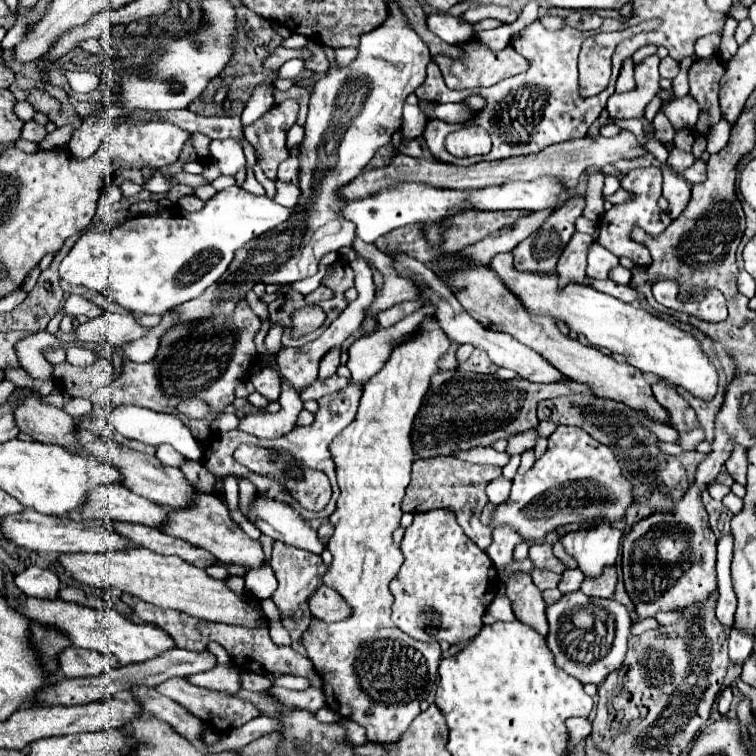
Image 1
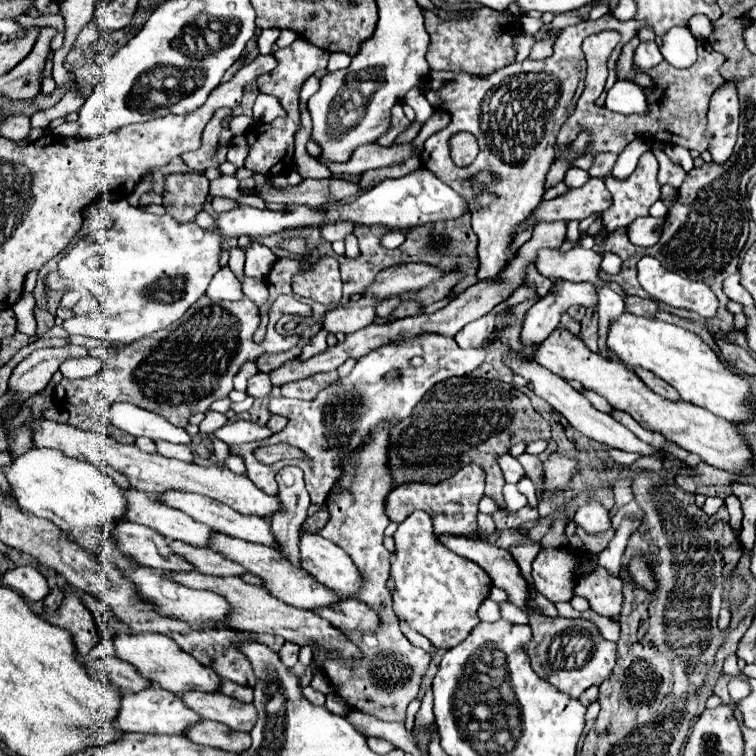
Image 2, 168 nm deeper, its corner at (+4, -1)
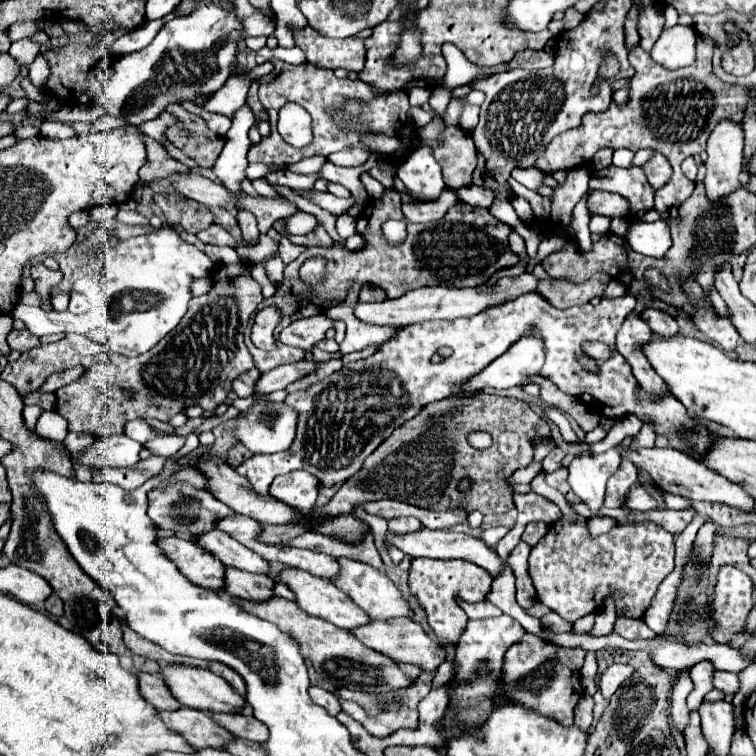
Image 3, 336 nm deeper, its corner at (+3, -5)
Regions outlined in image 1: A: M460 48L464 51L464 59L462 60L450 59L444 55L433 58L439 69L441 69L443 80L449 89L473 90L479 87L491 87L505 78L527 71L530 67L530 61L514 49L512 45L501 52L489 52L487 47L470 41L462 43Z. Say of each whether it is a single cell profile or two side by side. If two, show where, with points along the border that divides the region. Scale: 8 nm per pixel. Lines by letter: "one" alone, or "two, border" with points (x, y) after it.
A: one

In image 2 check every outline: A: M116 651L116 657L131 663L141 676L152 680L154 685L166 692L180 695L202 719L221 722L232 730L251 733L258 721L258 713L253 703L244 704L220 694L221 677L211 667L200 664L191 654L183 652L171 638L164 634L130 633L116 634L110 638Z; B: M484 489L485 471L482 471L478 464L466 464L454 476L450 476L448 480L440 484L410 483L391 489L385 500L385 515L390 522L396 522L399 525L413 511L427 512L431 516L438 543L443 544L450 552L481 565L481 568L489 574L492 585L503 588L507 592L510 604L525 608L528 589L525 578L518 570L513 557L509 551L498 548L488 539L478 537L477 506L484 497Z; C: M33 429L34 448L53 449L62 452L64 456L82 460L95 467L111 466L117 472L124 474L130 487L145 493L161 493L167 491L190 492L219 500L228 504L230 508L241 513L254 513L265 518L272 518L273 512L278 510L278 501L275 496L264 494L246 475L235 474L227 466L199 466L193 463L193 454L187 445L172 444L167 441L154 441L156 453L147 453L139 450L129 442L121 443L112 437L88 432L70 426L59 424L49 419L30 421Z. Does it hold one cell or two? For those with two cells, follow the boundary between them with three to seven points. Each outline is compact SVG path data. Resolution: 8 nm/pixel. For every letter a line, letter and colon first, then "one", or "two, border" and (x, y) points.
A: two, border (219, 692), (209, 693), (190, 690), (184, 691), (180, 695)
B: two, border (436, 535), (439, 533), (454, 533), (456, 535), (463, 534), (477, 537)
C: two, border (156, 453), (165, 457), (192, 462)

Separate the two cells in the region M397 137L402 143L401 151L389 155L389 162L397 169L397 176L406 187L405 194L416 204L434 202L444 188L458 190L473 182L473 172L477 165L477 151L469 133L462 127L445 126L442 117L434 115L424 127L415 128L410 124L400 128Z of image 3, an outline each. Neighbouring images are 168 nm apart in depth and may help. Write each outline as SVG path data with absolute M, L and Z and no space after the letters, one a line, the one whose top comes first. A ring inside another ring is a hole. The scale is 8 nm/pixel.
M434 115L433 120L425 124L424 127L417 129L410 124L404 125L400 128L397 137L400 139L403 149L393 152L388 158L389 162L395 166L404 163L406 157L417 150L419 146L430 145L435 160L441 166L443 182L449 189L456 191L463 186L469 186L473 182L473 172L477 165L477 151L475 151L474 141L462 127L447 127L444 125L442 117Z
M430 145L419 146L396 169L398 178L406 187L405 194L416 204L434 202L447 187Z

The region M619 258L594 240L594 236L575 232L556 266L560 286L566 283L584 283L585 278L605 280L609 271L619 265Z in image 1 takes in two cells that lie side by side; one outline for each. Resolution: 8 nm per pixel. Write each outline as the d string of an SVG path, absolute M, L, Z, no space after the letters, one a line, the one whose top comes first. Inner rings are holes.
M575 232L556 266L559 275L560 286L566 283L584 283L586 275L586 260L589 248L593 245L594 236L584 232Z
M596 241L593 242L586 260L586 275L597 280L608 279L609 271L619 265L619 258L606 247L602 247Z

